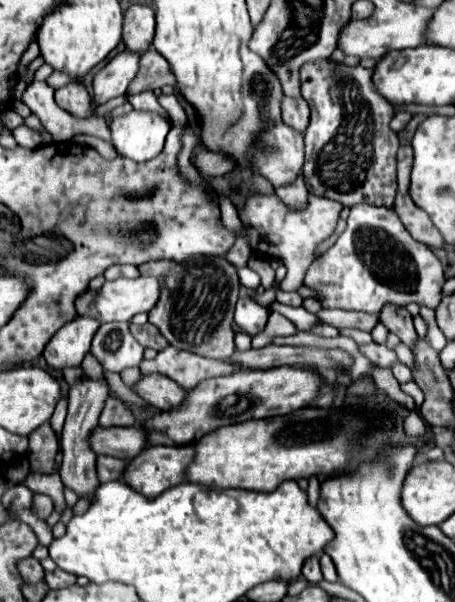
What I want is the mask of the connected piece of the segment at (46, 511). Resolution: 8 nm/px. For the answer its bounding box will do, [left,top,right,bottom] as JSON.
[33,494,53,518]

